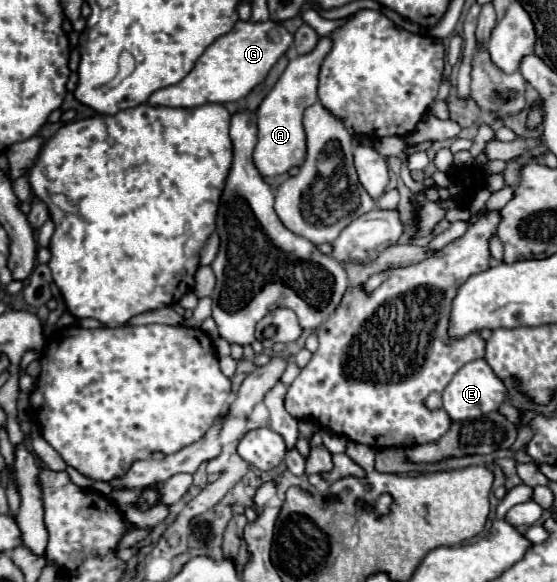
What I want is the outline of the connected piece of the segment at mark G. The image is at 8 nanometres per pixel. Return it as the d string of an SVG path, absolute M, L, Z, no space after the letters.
M237 20L233 30L217 38L195 62L195 68L175 86L167 86L151 94L149 104L153 106L171 106L171 108L195 108L207 102L227 104L245 98L255 86L259 86L277 60L293 44L293 34L289 34L277 22L243 22Z

